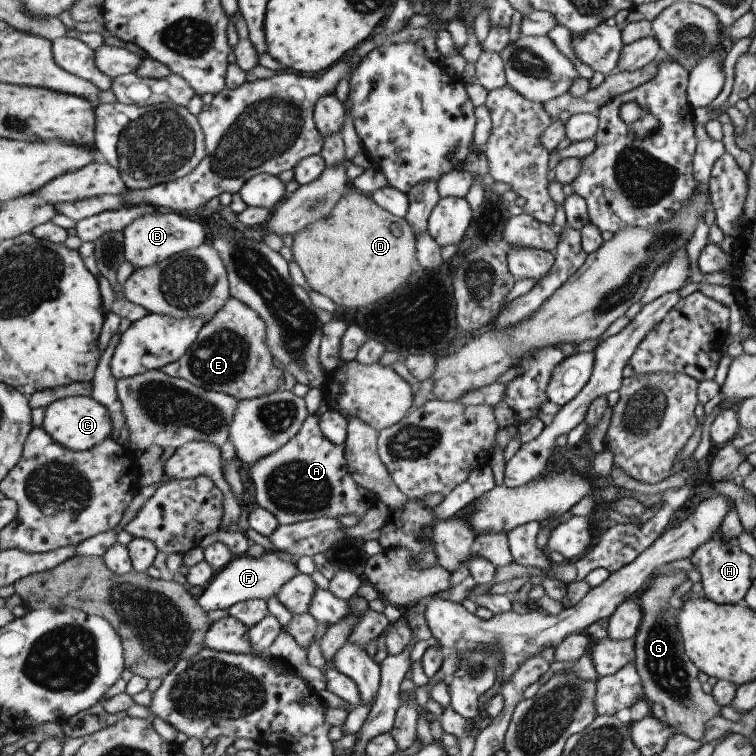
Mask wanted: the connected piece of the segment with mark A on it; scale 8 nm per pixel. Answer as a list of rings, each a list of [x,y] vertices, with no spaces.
[[[309,388],[303,397],[309,416],[302,429],[282,449],[262,458],[249,468],[254,483],[256,502],[272,512],[281,525],[292,525],[321,517],[339,518],[345,514],[360,516],[358,522],[380,498],[361,486],[351,474],[345,446],[337,446],[323,434],[321,419],[317,414],[324,399],[321,388]]]

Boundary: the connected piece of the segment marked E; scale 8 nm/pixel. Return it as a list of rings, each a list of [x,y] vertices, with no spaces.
[[[231,296],[227,304],[206,322],[198,340],[185,356],[164,366],[162,371],[172,377],[181,377],[208,391],[219,391],[240,401],[270,395],[283,388],[285,372],[273,364],[266,333],[266,322],[247,303]]]

